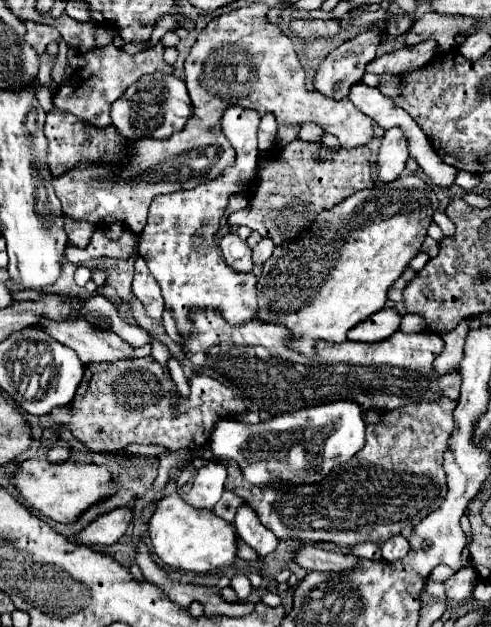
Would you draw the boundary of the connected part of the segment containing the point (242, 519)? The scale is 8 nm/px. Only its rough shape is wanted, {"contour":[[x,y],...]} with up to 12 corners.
{"contour":[[243,503],[235,515],[239,537],[261,557],[275,551],[279,539],[255,509]]}

